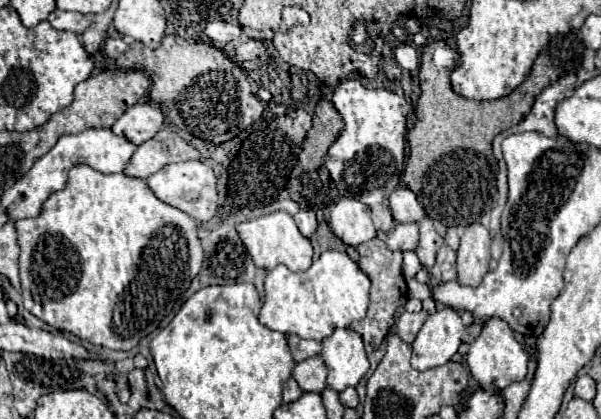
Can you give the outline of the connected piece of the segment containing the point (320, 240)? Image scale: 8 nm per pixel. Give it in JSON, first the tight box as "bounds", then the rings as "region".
{"bounds":[310,217,345,253],"region":[[[320,217],[318,221],[318,231],[310,238],[310,242],[315,252],[326,253],[328,250],[345,251],[345,245],[340,239],[336,239],[328,227],[328,223],[324,221],[324,217]]]}

